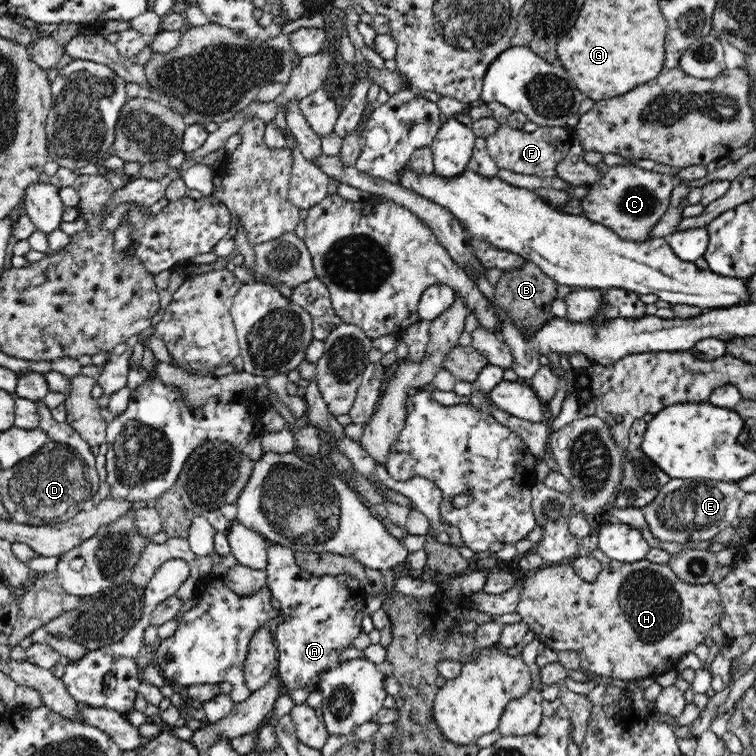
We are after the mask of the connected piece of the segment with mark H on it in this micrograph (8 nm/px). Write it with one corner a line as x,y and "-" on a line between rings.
643,559
634,563
611,560
593,582
579,578
570,561
535,570
521,590
517,613
536,638
552,650
574,650
581,658
581,669
591,677
636,681
675,671
678,661
704,643
713,626
724,618
724,603
713,582
688,584
668,567

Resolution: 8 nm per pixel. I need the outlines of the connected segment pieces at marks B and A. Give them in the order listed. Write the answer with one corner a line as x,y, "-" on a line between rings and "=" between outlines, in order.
525,261
520,268
502,270
502,276
495,284
495,303
505,308
511,318
516,320
516,323
532,328
532,333
534,333
534,328
538,328
540,324
544,324
551,318
550,307
552,303
558,299
565,300
565,296
576,290
576,287
558,284
537,264
=
270,544
267,552
267,584
280,603
284,622
276,628
277,675
284,690
320,689
320,676
342,663
340,654
363,632
362,614
367,592
360,582
346,574
315,576
295,564
295,552

